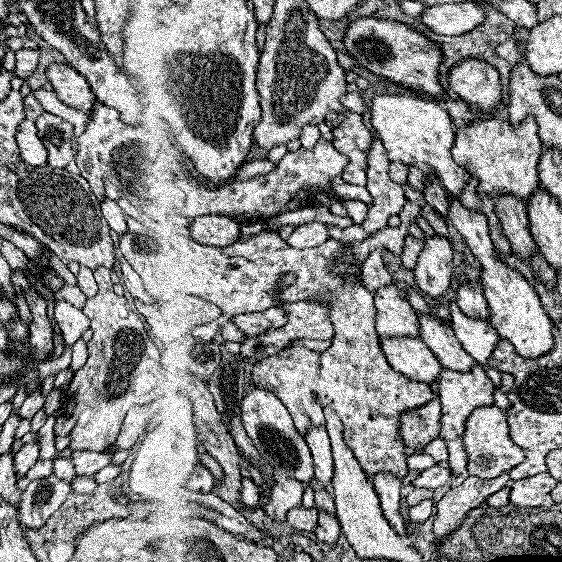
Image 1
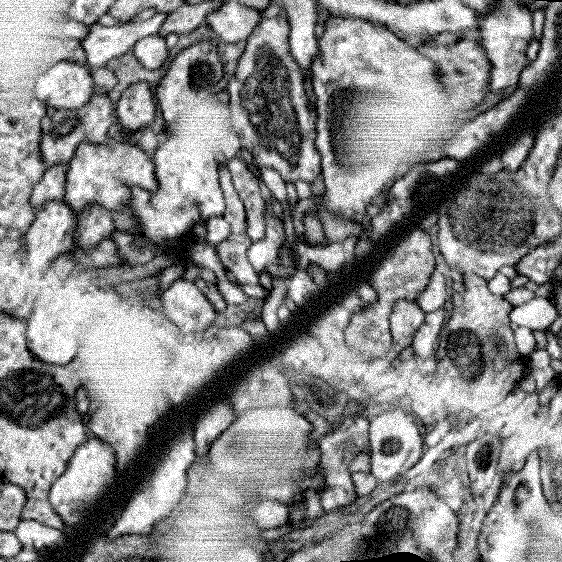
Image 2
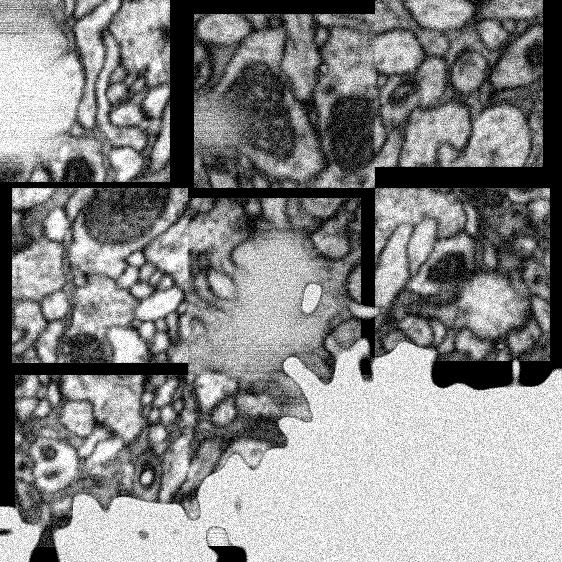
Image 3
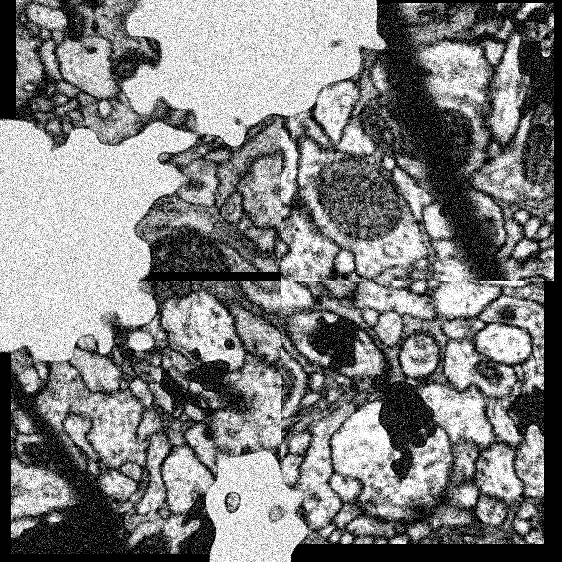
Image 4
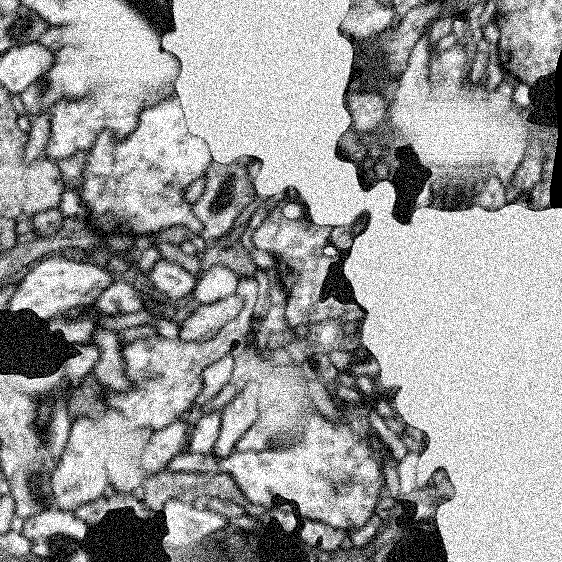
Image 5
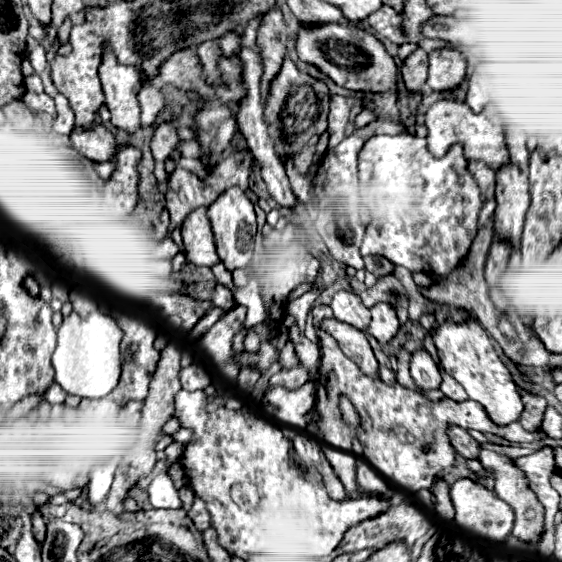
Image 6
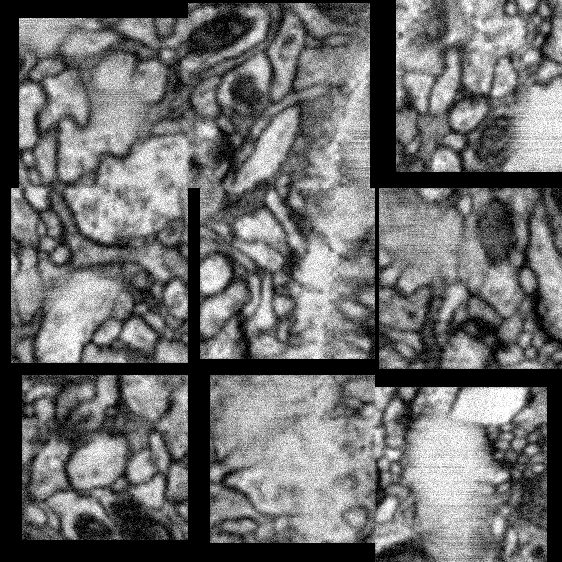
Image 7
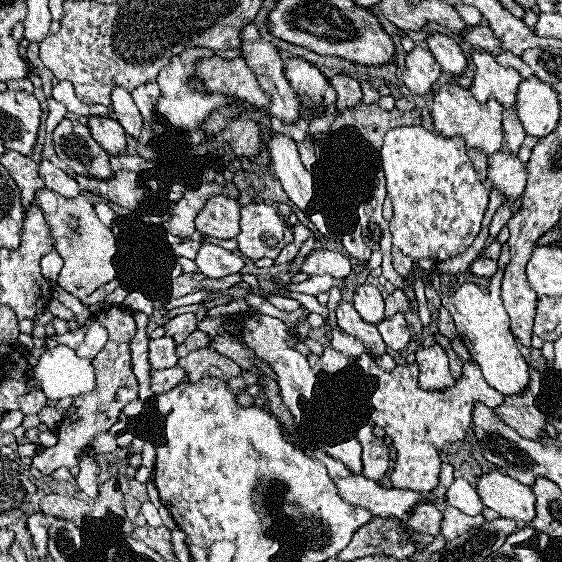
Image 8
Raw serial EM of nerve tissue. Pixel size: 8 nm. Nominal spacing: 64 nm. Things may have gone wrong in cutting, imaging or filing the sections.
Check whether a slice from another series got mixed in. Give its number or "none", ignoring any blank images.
none

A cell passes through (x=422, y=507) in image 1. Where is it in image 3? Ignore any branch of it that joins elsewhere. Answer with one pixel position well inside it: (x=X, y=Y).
(x=129, y=168)

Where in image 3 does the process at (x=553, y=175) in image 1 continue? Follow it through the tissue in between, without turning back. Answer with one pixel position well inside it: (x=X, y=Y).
(x=387, y=162)

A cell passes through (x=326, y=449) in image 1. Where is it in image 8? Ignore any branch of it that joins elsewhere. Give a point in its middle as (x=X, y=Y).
(x=265, y=332)

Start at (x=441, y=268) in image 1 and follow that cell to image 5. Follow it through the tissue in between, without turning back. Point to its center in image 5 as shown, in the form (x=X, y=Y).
(x=175, y=282)

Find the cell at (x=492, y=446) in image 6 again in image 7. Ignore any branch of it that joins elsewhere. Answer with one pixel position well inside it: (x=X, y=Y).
(x=44, y=389)

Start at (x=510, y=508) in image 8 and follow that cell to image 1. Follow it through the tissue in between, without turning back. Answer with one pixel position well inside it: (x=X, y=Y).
(x=494, y=457)

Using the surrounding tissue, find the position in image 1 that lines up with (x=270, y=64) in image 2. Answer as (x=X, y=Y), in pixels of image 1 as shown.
(x=289, y=38)

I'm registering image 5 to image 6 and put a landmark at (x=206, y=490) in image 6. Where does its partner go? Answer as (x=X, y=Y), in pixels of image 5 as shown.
(x=379, y=482)

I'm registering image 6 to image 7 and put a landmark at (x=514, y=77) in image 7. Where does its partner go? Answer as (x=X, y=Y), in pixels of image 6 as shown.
(x=52, y=116)

